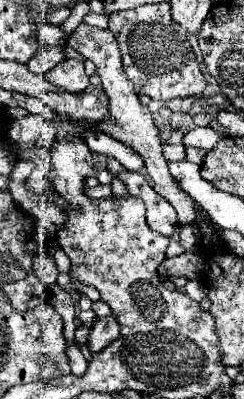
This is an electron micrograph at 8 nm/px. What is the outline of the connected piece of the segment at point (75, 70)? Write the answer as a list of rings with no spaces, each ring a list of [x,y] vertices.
[[[61,62],[49,74],[47,80],[67,92],[81,92],[89,86],[89,76],[85,74],[83,62]]]

